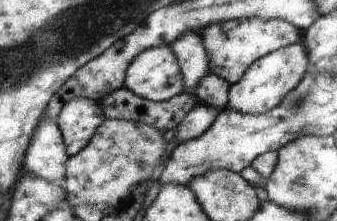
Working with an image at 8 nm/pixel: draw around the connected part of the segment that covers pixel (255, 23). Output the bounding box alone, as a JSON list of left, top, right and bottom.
[202,18,302,84]

